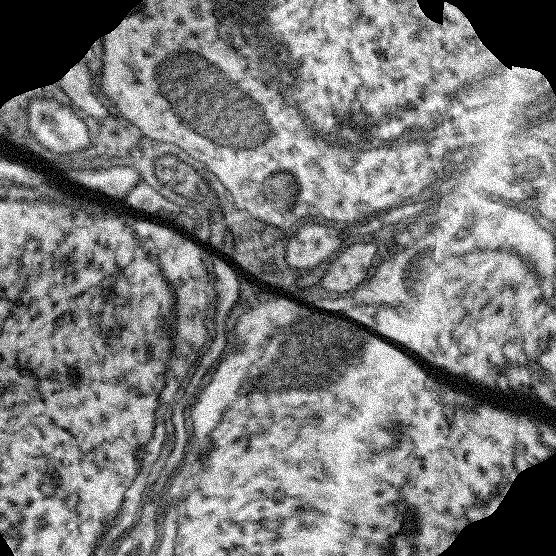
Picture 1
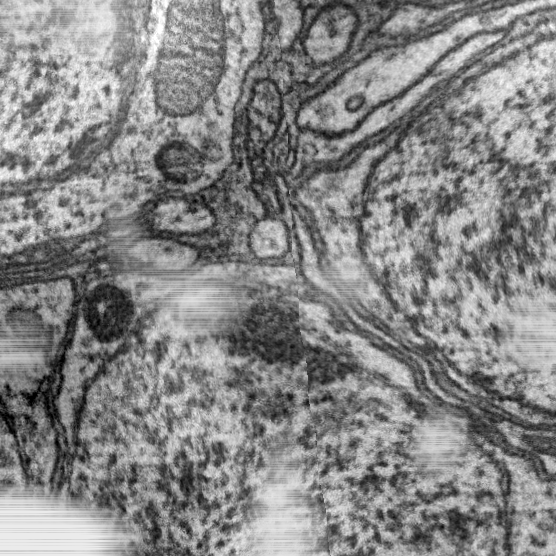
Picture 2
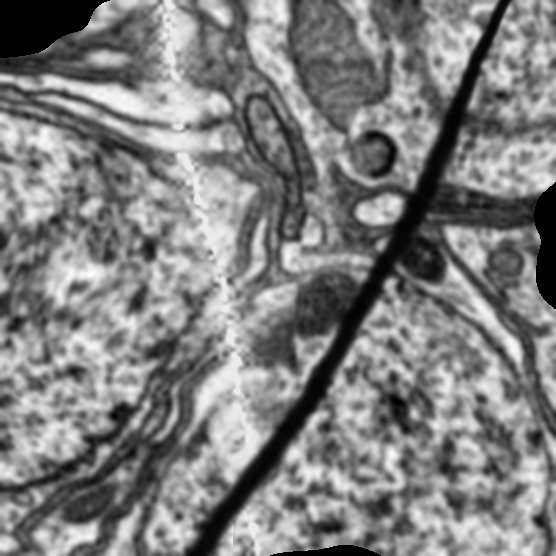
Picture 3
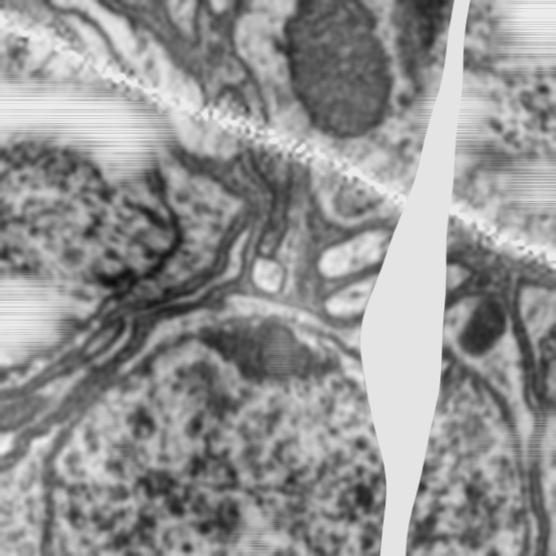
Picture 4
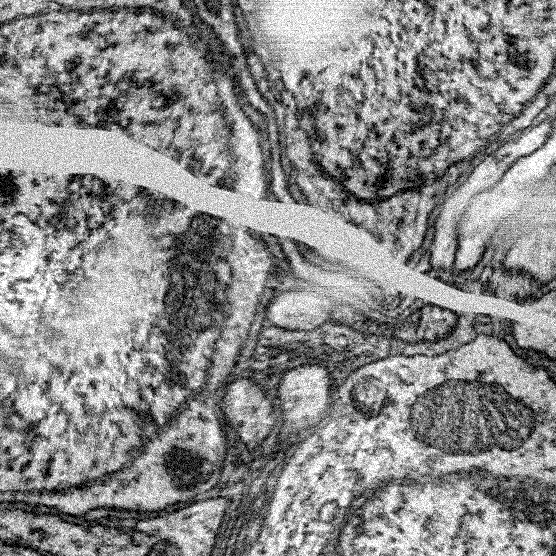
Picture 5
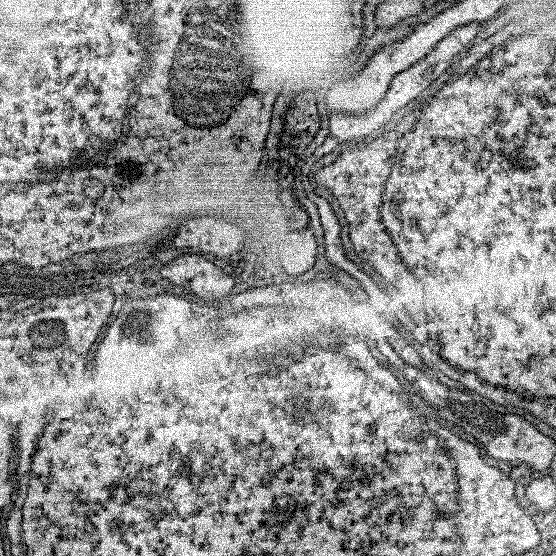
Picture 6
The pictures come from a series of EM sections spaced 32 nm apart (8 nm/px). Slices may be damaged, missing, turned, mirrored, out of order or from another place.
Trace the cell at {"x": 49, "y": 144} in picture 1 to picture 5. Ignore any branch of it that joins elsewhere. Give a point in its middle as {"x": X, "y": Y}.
{"x": 551, "y": 251}

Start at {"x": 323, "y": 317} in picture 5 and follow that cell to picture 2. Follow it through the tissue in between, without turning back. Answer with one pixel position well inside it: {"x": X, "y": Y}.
{"x": 269, "y": 241}

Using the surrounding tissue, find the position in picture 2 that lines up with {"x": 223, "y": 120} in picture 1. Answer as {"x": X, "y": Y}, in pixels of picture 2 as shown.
{"x": 193, "y": 72}

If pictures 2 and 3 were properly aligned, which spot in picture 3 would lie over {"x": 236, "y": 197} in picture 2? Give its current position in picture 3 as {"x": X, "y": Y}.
{"x": 328, "y": 192}

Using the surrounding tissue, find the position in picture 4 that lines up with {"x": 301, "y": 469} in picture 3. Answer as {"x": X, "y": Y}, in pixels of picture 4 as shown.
{"x": 267, "y": 537}

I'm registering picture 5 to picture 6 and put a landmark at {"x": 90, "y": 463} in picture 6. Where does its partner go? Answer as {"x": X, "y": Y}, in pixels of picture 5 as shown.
{"x": 62, "y": 417}

